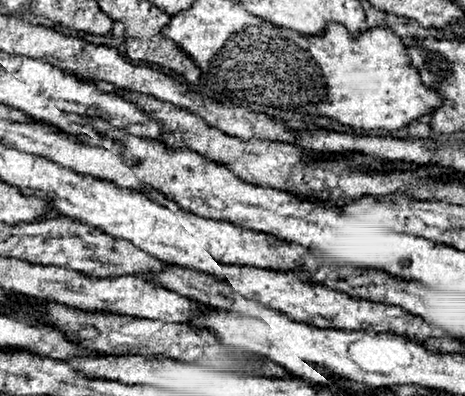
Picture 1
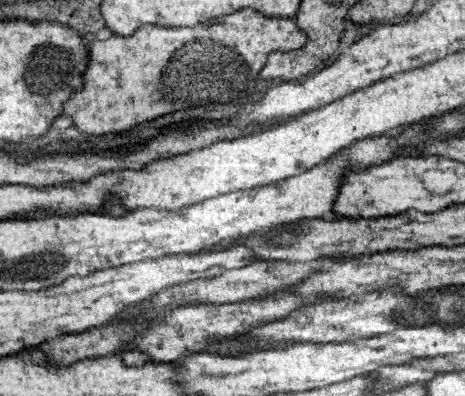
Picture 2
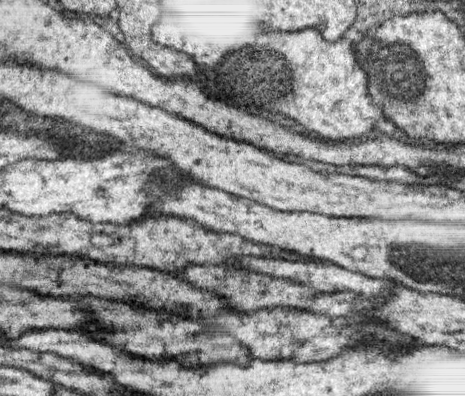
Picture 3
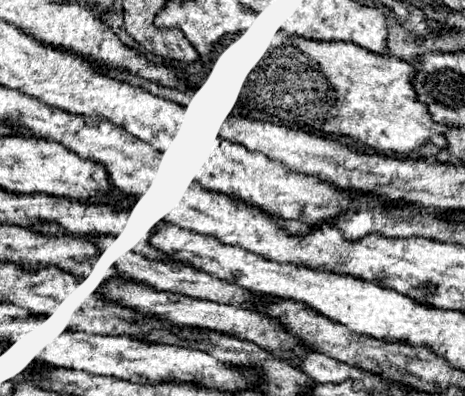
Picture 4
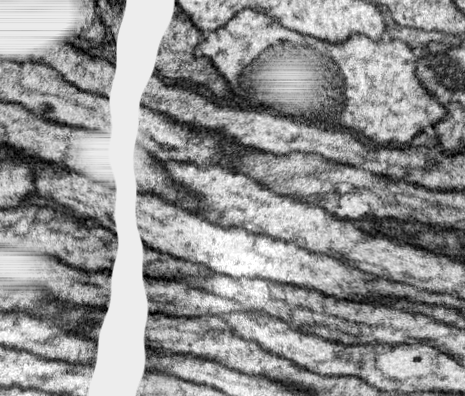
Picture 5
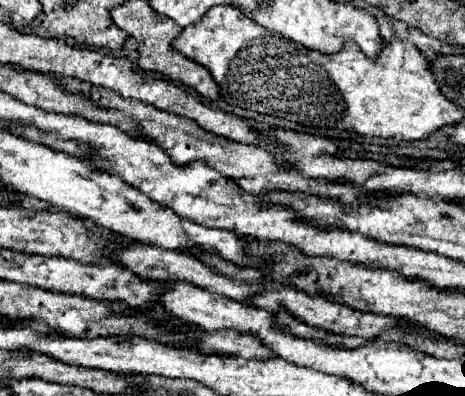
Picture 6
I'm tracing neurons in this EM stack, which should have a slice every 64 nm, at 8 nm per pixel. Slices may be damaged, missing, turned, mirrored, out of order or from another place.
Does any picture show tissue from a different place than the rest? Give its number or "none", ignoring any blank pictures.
none

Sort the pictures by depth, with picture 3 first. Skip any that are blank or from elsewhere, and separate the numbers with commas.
3, 2, 4, 5, 1, 6

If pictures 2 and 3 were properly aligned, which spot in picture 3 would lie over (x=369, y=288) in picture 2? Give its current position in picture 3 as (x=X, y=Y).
(x=98, y=290)

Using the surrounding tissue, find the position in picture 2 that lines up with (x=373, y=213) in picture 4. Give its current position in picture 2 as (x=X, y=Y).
(x=102, y=196)

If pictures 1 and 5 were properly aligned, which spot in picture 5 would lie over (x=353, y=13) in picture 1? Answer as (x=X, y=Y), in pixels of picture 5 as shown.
(x=379, y=26)

